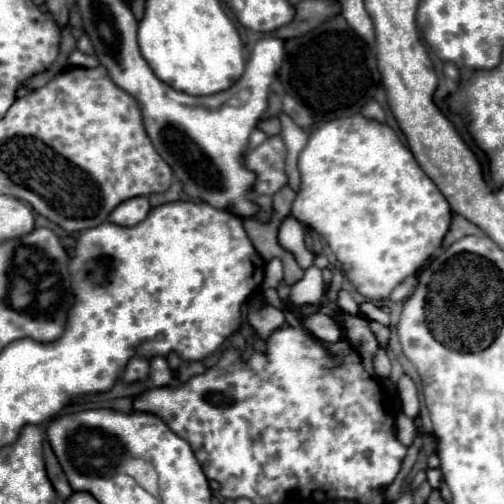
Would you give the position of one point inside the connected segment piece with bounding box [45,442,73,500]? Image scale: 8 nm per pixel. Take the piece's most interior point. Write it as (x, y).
(56, 475)

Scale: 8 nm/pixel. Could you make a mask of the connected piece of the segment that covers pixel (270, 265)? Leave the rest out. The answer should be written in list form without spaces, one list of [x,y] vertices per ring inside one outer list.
[[[273,258],[265,266],[265,276],[263,276],[263,282],[261,282],[261,290],[277,288],[281,280],[283,280],[283,264],[281,264],[279,258]]]

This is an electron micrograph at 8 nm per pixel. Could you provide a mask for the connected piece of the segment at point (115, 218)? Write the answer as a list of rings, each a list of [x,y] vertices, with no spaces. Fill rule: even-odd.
[[[137,196],[137,198],[129,198],[125,202],[121,202],[121,206],[117,206],[113,210],[113,214],[109,214],[109,222],[117,224],[117,226],[135,226],[139,222],[145,220],[145,216],[149,214],[149,200],[145,196]]]

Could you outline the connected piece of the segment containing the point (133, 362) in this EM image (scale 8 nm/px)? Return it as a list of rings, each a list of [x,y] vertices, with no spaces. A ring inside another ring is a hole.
[[[133,356],[125,368],[123,380],[125,382],[135,382],[135,380],[145,380],[149,376],[149,360],[141,356]]]

